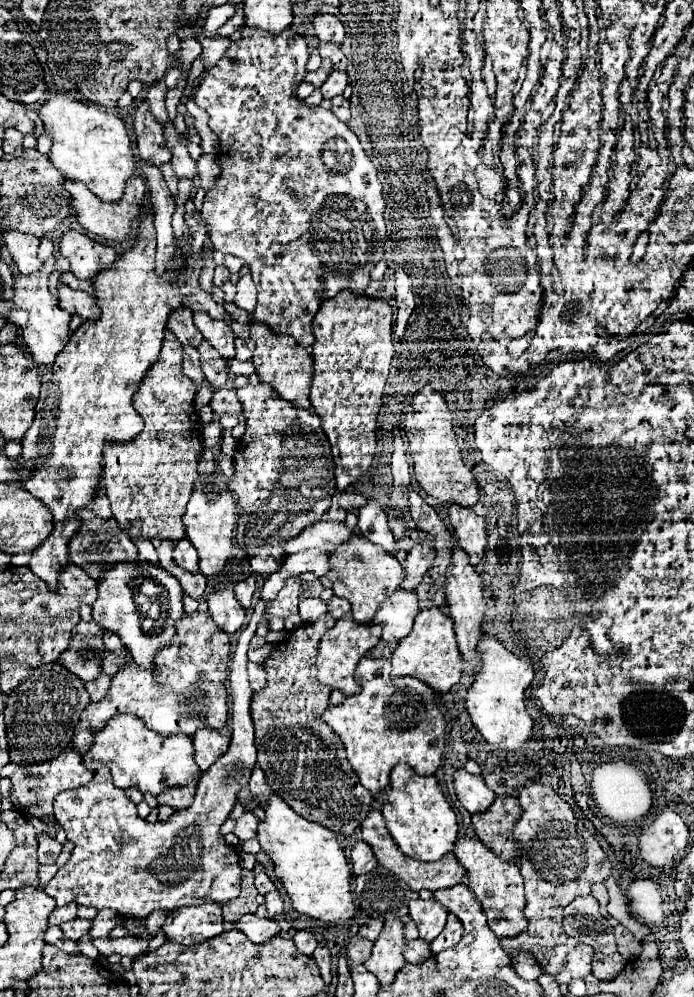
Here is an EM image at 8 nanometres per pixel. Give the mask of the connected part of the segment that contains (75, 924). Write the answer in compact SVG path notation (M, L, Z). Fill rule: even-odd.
M75 918L75 920L61 926L63 934L71 940L79 940L81 936L85 936L89 932L89 928L91 928L91 920L81 920L81 918Z

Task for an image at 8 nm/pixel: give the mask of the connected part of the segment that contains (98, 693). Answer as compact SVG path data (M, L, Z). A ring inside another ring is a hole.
M102 672L99 676L99 680L91 682L91 684L85 684L89 696L91 696L91 702L99 702L106 696L110 686L112 677Z

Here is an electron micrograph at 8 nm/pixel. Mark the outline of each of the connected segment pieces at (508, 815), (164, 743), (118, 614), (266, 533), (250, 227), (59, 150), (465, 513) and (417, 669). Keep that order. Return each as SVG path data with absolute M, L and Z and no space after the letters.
M497 796L487 812L473 814L473 828L475 828L475 834L483 842L487 842L487 848L497 852L497 856L517 862L519 848L515 848L515 842L511 836L515 818L519 818L517 798Z
M119 714L119 716L111 718L105 728L93 732L93 744L89 746L89 750L83 756L83 766L87 766L87 770L97 770L99 766L107 766L111 770L115 786L119 786L119 788L131 788L131 786L135 786L141 792L151 792L153 796L157 796L165 788L183 786L183 784L189 784L191 780L199 778L199 766L193 760L193 744L191 744L189 736L175 734L175 736L163 738L163 736L151 732L143 724L143 720L139 720L133 714Z
M117 564L111 572L107 572L103 582L99 582L99 598L93 604L93 620L101 628L121 638L137 666L159 676L159 668L155 666L153 656L171 644L175 636L175 622L185 616L183 596L183 588L177 578L173 578L163 568L153 564Z
M247 384L237 388L237 398L243 406L247 432L237 442L233 454L235 474L229 480L229 490L237 494L239 504L239 524L237 524L237 544L247 554L249 564L255 574L267 578L283 566L285 544L299 536L303 528L319 522L329 510L335 486L335 464L329 450L329 440L321 428L321 420L313 410L303 410L291 402L279 398L267 384Z
M243 26L241 32L243 32L243 38L239 42L231 44L231 48L227 50L227 56L223 56L223 60L219 60L219 64L215 64L209 70L207 78L201 82L201 86L195 92L195 102L203 110L207 110L209 126L219 138L217 162L221 166L221 176L217 178L217 182L209 190L209 194L205 196L201 214L203 214L205 222L209 224L209 238L211 238L215 250L219 250L223 254L233 254L233 256L241 258L251 268L253 282L257 286L257 308L253 312L253 320L261 322L261 324L267 324L271 328L271 332L275 332L275 336L281 336L281 334L293 336L299 346L309 350L315 342L315 336L311 332L311 322L313 322L321 302L345 289L351 290L353 294L363 294L365 288L369 286L371 270L375 268L375 264L379 260L383 260L383 252L389 248L387 240L389 240L391 220L387 220L387 204L383 200L383 186L377 178L379 176L377 166L373 164L369 154L363 150L363 146L361 146L359 138L355 136L355 132L347 124L337 120L337 116L331 110L325 110L325 108L319 108L319 106L307 106L295 94L299 82L307 74L309 50L307 50L305 38L301 34L289 30L289 28L283 30L277 36L273 36L267 30L247 28L247 26Z
M67 96L47 100L41 106L39 116L45 128L53 134L49 160L55 164L55 168L65 178L83 182L101 200L117 202L123 196L125 182L135 172L135 156L125 122L111 112L103 112L97 106L85 106Z
M453 504L449 506L449 522L457 534L459 548L463 548L469 554L473 566L479 564L487 546L485 518L475 514L473 508Z
M427 608L421 610L415 618L413 630L407 638L399 642L391 656L393 676L415 676L427 682L437 692L449 692L461 680L463 674L463 658L459 656L453 620L441 608Z

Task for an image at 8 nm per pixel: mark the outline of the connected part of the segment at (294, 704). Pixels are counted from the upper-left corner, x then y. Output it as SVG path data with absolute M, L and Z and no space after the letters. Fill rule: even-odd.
M331 614L301 624L269 654L263 664L267 686L253 694L251 716L255 724L257 762L273 792L277 792L303 818L325 824L333 832L335 828L351 828L351 832L345 834L353 834L361 826L363 816L367 816L373 796L361 786L347 764L339 736L335 736L321 720L321 714L329 706L331 688L317 682L315 658L319 640L333 624L335 620Z

